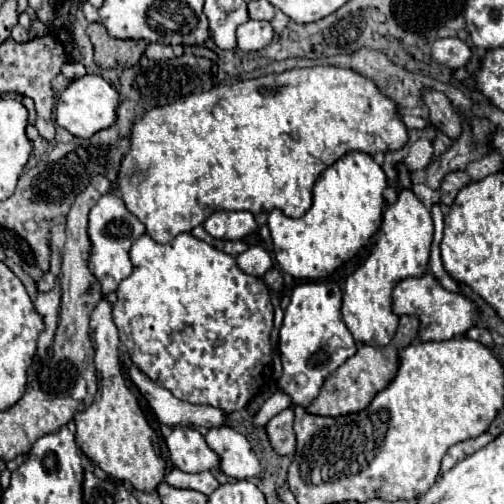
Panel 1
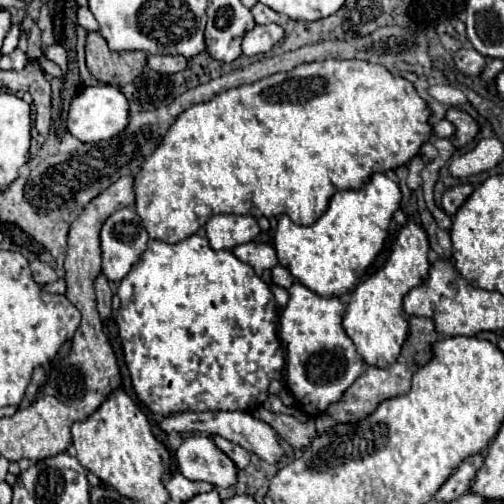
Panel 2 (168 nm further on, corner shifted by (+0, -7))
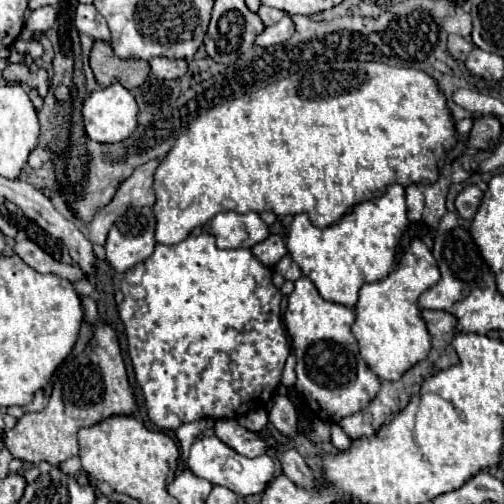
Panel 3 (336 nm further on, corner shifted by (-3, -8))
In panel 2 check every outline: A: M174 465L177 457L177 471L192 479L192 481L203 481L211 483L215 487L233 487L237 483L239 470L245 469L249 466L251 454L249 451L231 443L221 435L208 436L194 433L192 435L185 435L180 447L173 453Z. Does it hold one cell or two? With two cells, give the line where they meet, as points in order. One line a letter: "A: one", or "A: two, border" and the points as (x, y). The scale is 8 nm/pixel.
A: two, border (212, 436), (212, 440), (239, 469)

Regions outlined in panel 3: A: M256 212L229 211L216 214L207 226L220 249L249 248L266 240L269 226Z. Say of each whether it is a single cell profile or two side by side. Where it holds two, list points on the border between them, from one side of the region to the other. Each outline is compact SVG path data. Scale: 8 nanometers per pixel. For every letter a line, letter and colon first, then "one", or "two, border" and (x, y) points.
A: one

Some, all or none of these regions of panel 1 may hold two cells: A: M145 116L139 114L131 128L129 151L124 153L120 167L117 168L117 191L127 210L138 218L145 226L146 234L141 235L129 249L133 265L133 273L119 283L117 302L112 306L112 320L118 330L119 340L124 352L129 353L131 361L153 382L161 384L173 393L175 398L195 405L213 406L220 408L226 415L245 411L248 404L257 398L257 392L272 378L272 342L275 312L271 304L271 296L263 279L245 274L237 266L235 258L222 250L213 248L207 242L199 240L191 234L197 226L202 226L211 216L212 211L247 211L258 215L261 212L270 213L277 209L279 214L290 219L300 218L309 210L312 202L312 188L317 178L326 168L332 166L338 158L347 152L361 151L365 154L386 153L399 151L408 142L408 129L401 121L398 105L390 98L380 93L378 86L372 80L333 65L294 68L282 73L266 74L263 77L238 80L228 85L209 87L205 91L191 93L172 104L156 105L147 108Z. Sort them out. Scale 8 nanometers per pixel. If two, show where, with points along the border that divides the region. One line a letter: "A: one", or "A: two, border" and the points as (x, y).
A: two, border (190, 232), (183, 231), (165, 243), (158, 243), (146, 234)

